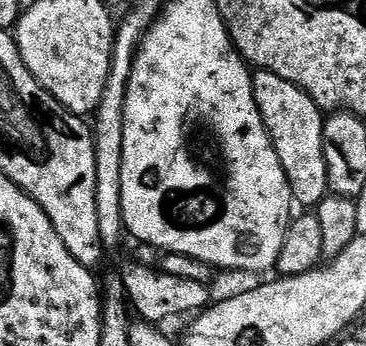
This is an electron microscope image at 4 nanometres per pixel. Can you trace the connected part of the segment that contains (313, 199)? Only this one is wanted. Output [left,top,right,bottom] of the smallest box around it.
[252,70,329,206]

